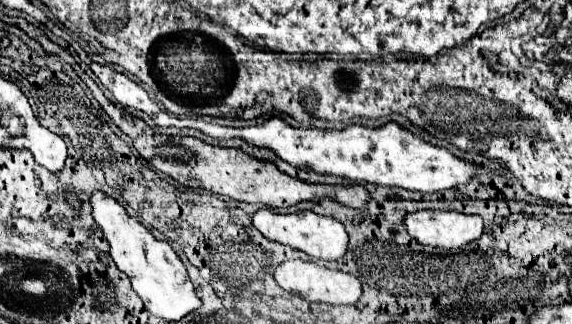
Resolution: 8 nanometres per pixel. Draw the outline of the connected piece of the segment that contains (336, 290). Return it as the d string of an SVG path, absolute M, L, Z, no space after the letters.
M300 259L280 263L274 271L274 279L284 291L300 295L302 299L306 299L310 303L348 305L348 303L356 303L362 295L360 281L354 275L348 275L348 273L342 273L342 271L332 271L332 269L326 269L326 267L308 263L308 261L300 261Z

